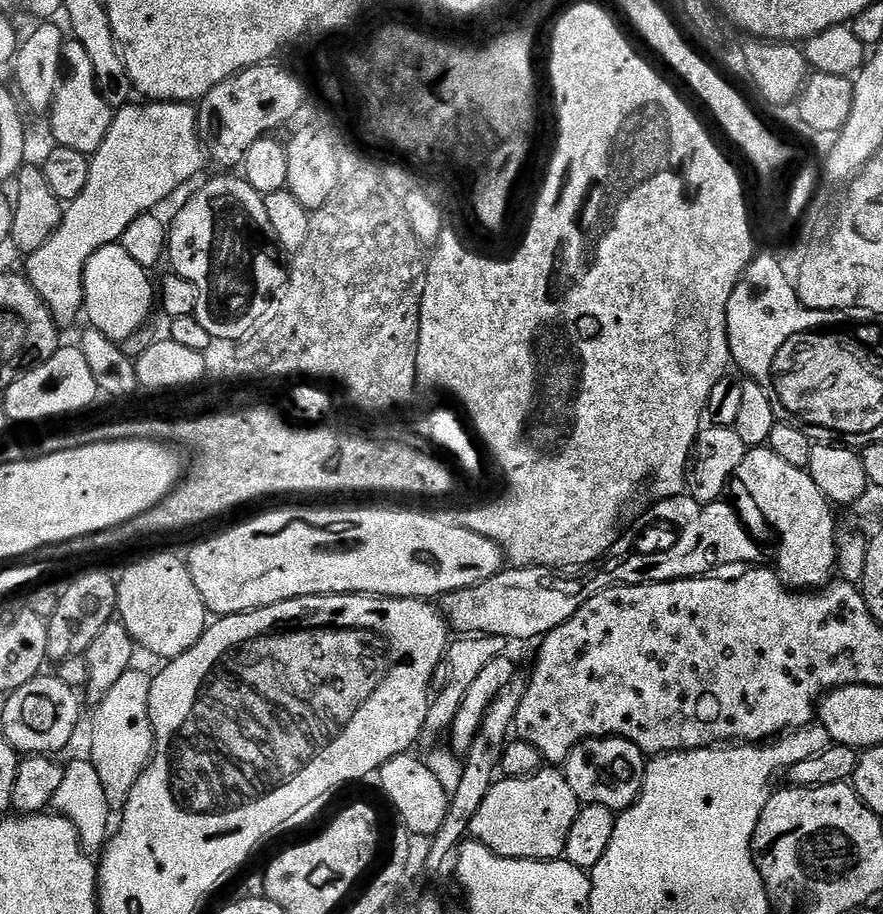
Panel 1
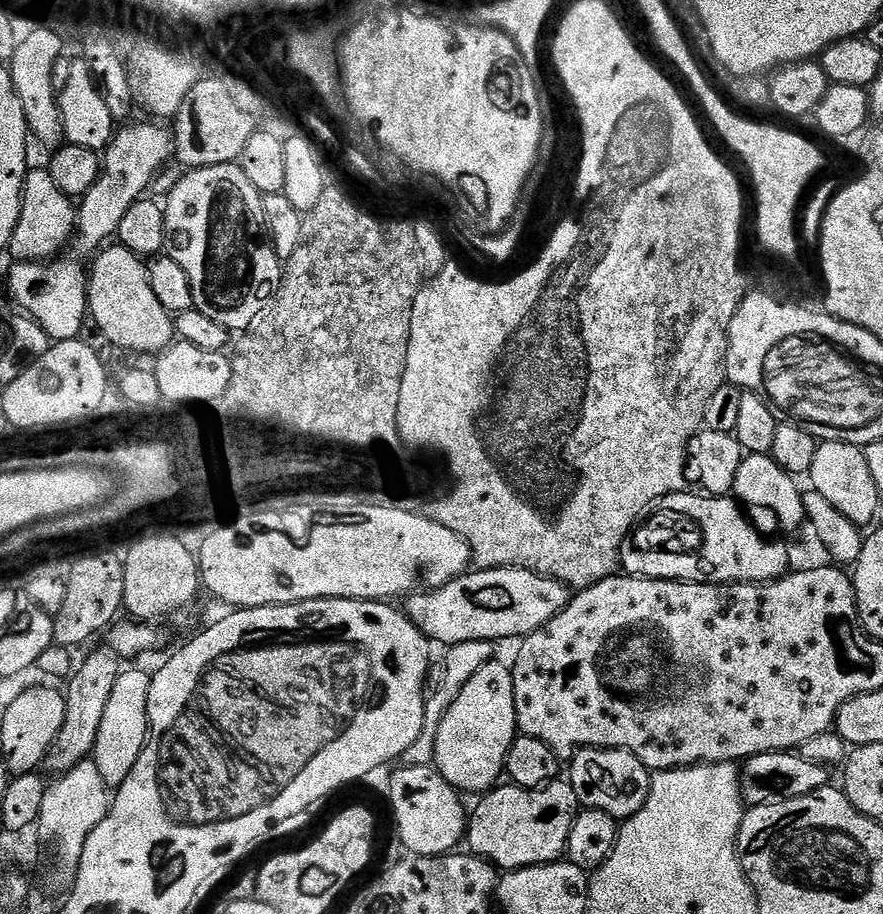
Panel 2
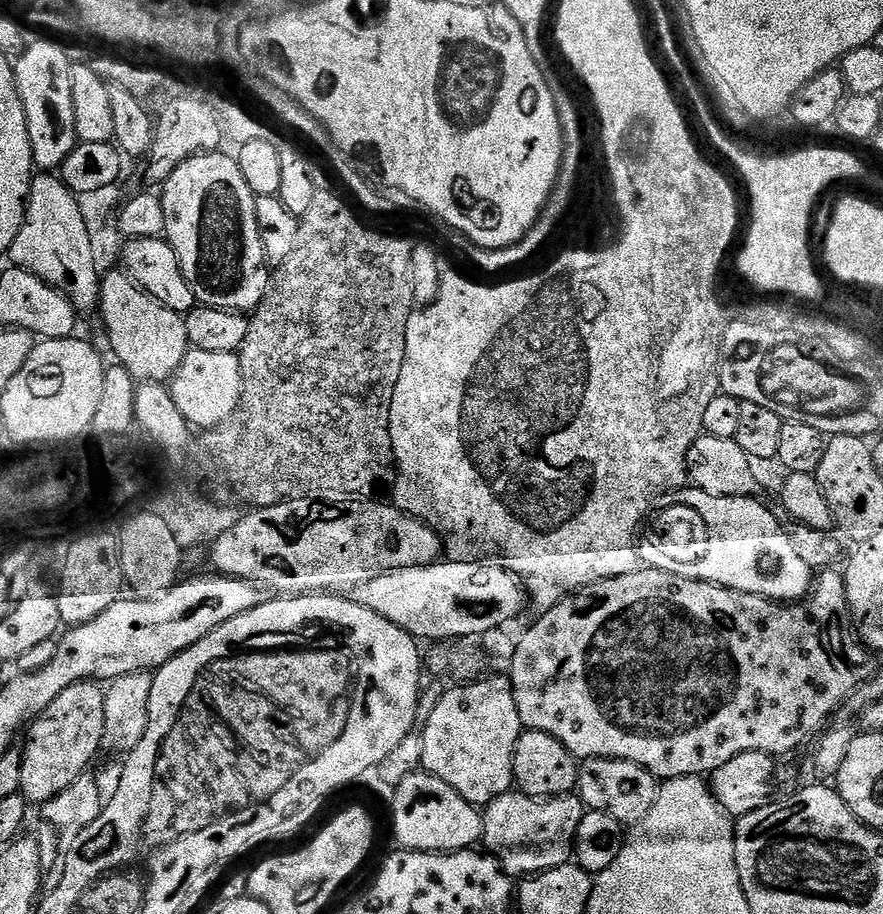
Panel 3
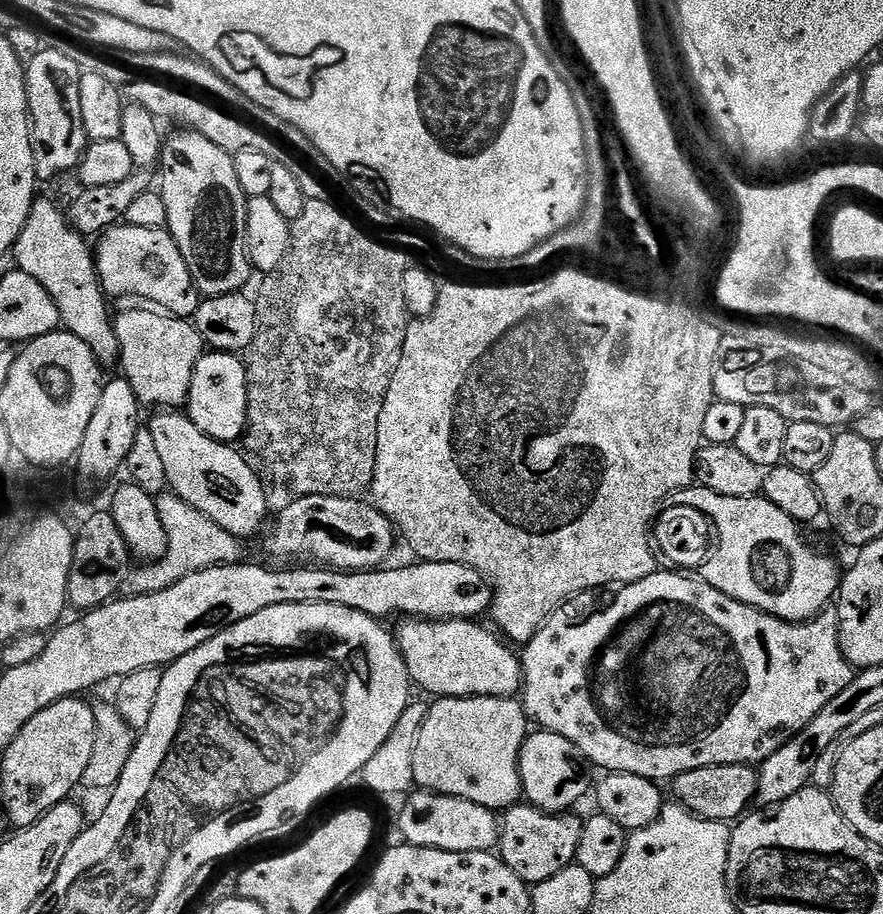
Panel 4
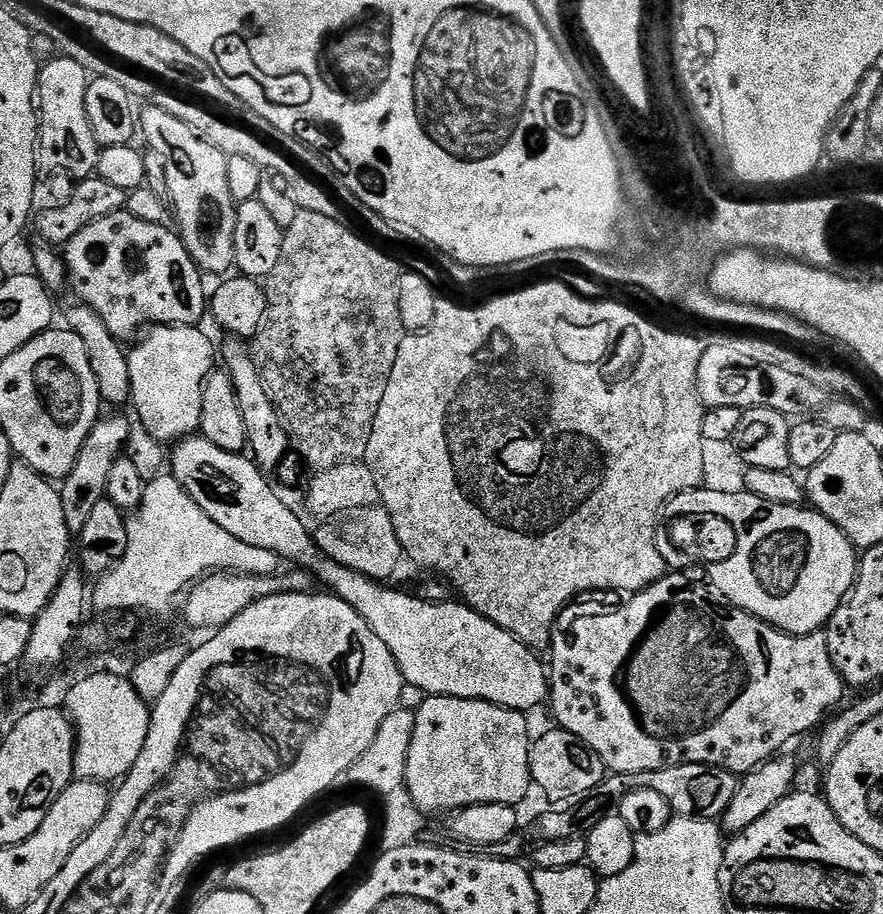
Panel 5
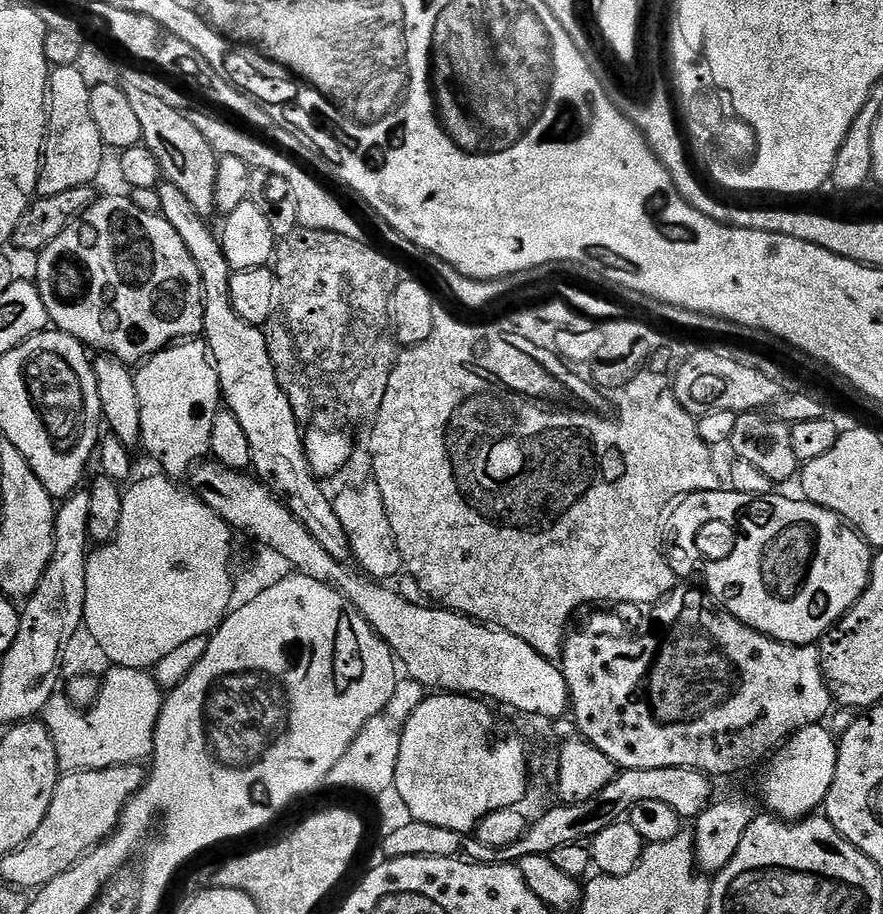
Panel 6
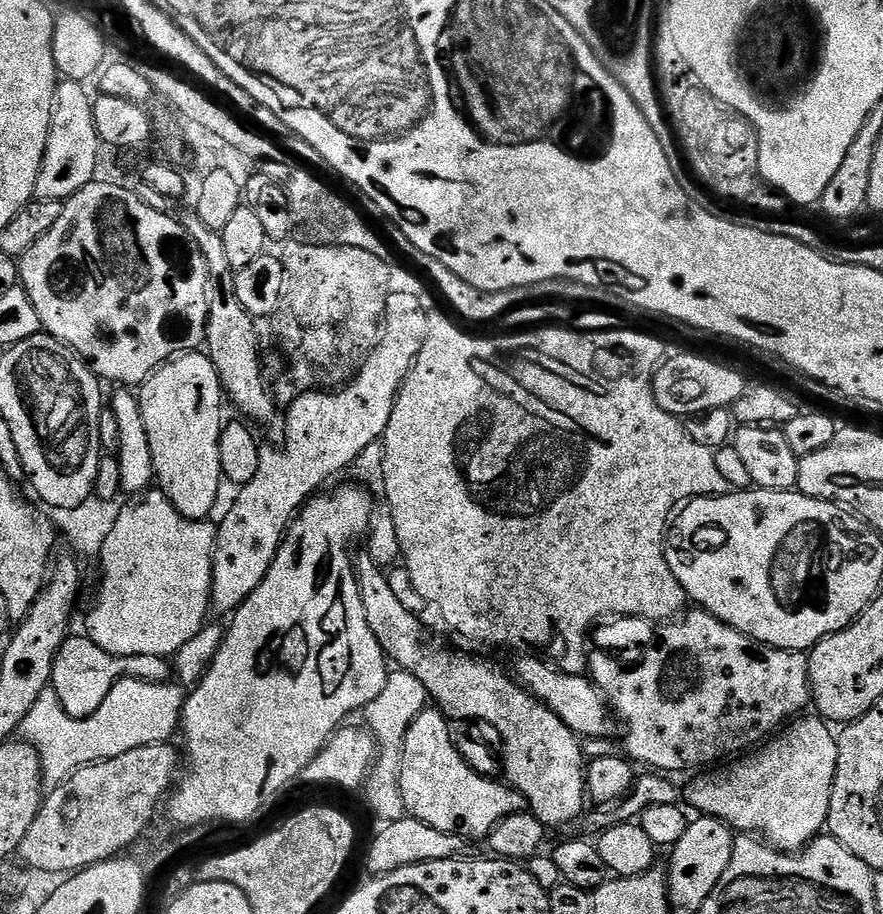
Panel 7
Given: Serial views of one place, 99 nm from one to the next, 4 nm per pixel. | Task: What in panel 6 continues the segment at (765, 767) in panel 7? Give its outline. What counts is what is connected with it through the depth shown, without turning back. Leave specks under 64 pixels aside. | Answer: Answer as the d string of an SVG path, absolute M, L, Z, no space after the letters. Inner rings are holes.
M818 723L799 728L776 749L771 757L767 765L768 773L760 784L764 804L768 807L765 809L771 815L779 816L780 819L789 822L802 820L805 816L813 815L828 797L838 762L836 753L838 740L835 735L832 737L824 727L823 723Z

